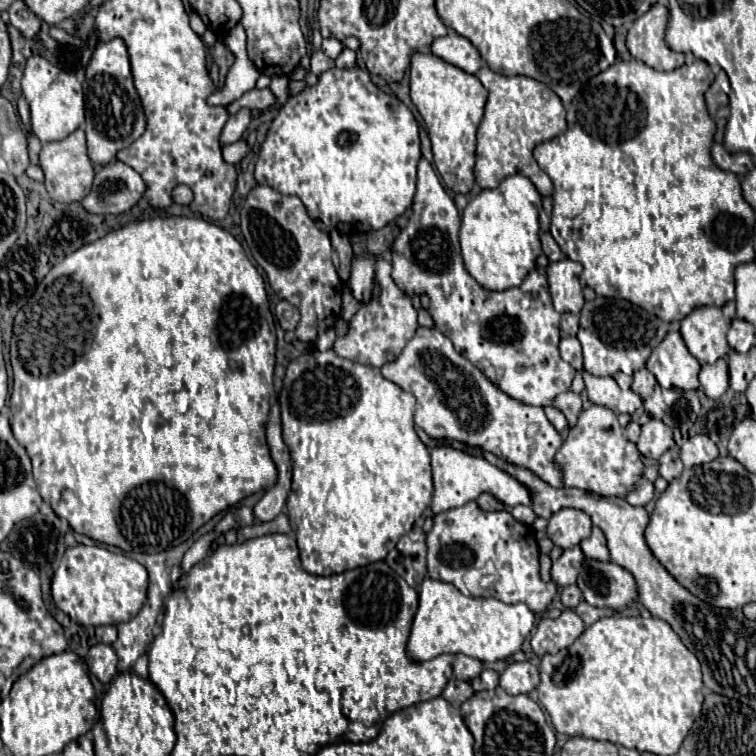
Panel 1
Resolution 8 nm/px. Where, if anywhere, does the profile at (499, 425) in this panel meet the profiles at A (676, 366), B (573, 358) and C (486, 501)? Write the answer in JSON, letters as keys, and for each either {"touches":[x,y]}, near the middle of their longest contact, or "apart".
{"A":"apart","B":"apart","C":"apart"}

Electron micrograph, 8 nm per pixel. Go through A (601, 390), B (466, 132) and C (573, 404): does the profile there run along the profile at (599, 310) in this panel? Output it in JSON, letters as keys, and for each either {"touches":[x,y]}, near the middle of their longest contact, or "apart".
{"A":{"touches":[589,373]},"B":"apart","C":"apart"}

